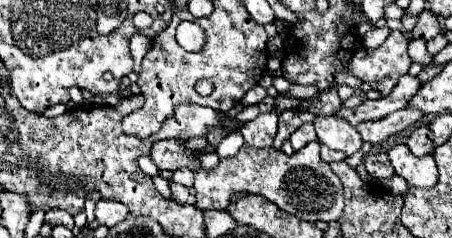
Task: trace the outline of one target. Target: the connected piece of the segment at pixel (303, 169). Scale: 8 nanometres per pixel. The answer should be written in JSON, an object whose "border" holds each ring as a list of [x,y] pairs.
{"border":[[[311,141],[303,149],[295,151],[293,155],[285,155],[281,149],[269,147],[269,149],[249,149],[243,145],[239,153],[231,159],[221,159],[219,165],[213,171],[195,171],[195,205],[201,209],[217,209],[217,211],[227,211],[231,205],[231,197],[237,193],[247,193],[247,195],[261,195],[267,201],[275,203],[279,209],[303,219],[303,221],[337,221],[343,215],[343,185],[339,177],[333,173],[329,163],[325,163],[319,157],[319,141]]]}

